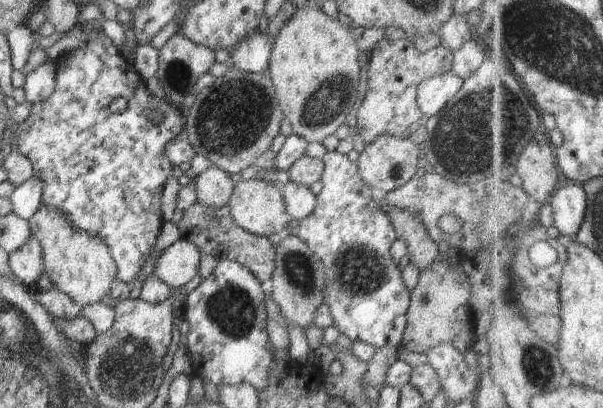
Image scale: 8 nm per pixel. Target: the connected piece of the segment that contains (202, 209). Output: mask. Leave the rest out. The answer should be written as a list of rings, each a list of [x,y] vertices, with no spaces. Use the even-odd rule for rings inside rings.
[[[198,203],[194,204],[184,210],[184,216],[176,226],[182,239],[194,244],[199,252],[211,255],[217,260],[229,259],[246,266],[258,278],[263,288],[267,291],[271,289],[271,281],[276,267],[276,252],[272,242],[268,237],[249,234],[237,226],[230,215],[228,205],[222,206],[222,208],[212,208]]]

